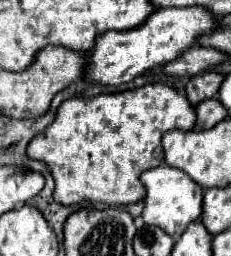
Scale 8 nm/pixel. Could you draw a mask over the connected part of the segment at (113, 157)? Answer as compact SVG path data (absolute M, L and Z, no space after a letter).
M165 83L91 99L71 97L59 105L55 123L29 143L27 155L49 165L55 179L53 197L61 205L129 205L145 197L139 175L163 163L161 135L171 129L189 131L195 121L197 113L189 99Z

